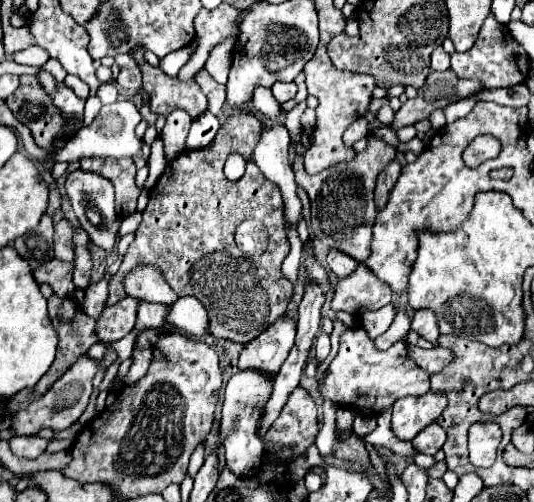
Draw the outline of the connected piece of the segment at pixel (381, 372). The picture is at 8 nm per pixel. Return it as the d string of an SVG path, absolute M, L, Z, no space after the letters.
M362 325L350 327L340 337L338 355L330 361L326 377L318 383L322 399L334 401L342 407L352 407L364 415L378 415L390 405L406 395L424 395L430 391L430 377L408 357L408 343L398 341L386 351L376 349L374 341L368 337Z

